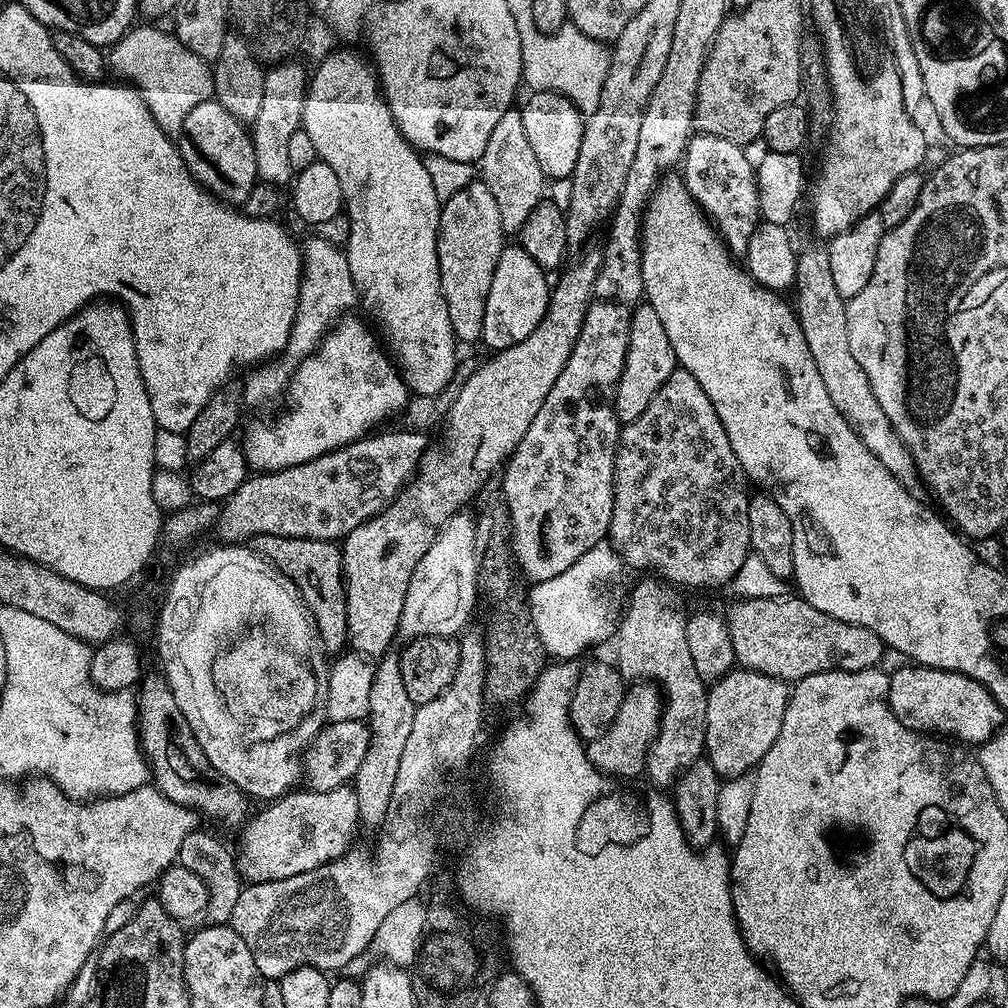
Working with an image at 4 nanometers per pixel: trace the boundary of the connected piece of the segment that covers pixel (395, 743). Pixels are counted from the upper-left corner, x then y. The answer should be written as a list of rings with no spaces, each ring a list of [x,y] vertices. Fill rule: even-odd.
[[[392,654],[385,655],[375,665],[373,686],[370,687],[370,706],[366,717],[366,723],[372,729],[372,737],[366,750],[366,758],[362,758],[362,766],[358,766],[358,774],[354,781],[358,814],[363,825],[369,824],[376,829],[383,825],[386,810],[390,806],[390,794],[394,794],[398,758],[402,758],[402,749],[406,747],[417,707],[407,697],[406,686],[402,686],[399,659]]]

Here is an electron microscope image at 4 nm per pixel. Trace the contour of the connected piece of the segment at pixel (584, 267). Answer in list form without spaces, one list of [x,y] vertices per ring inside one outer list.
[[[588,252],[581,260],[570,264],[559,273],[560,281],[551,285],[546,314],[542,322],[538,322],[538,326],[530,330],[528,337],[514,346],[493,351],[489,355],[492,357],[485,364],[477,363],[476,369],[461,386],[458,396],[449,406],[442,424],[444,437],[441,438],[440,445],[437,448],[436,445],[429,447],[424,453],[415,476],[378,515],[362,522],[362,526],[350,530],[350,534],[344,537],[342,551],[348,638],[351,647],[361,656],[380,658],[391,649],[388,647],[391,646],[392,639],[397,639],[400,631],[402,606],[406,602],[406,590],[414,574],[414,566],[422,562],[422,554],[430,550],[434,538],[449,518],[457,512],[465,511],[473,503],[486,480],[501,471],[502,465],[518,446],[518,442],[526,438],[526,430],[530,430],[534,414],[542,410],[542,402],[546,402],[550,386],[558,382],[558,374],[562,374],[562,366],[566,366],[566,358],[570,358],[570,350],[574,350],[574,342],[578,342],[578,334],[586,318],[594,278],[600,265],[600,252]]]

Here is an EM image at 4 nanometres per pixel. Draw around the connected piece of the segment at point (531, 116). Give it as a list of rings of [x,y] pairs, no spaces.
[[[532,92],[528,97],[519,113],[522,126],[526,126],[526,138],[530,138],[530,150],[538,154],[538,166],[542,166],[545,177],[553,176],[556,180],[571,177],[584,133],[582,113],[560,92]]]

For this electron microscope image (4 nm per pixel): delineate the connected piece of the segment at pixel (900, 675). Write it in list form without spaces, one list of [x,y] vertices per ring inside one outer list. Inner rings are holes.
[[[912,662],[905,665],[888,678],[888,705],[902,726],[940,738],[955,738],[968,746],[984,744],[1005,727],[1006,714],[998,702],[984,686],[966,674],[917,666]]]

